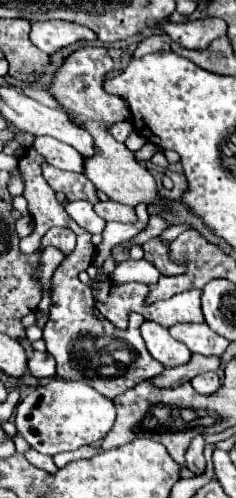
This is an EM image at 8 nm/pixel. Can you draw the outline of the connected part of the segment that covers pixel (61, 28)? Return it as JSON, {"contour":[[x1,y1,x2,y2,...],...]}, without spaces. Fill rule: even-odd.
{"contour":[[47,21,47,23,33,23,31,25,31,41,35,47,45,51,47,55,53,55,55,51,77,43,77,41,95,41,97,35,75,23,59,23,59,21]]}

